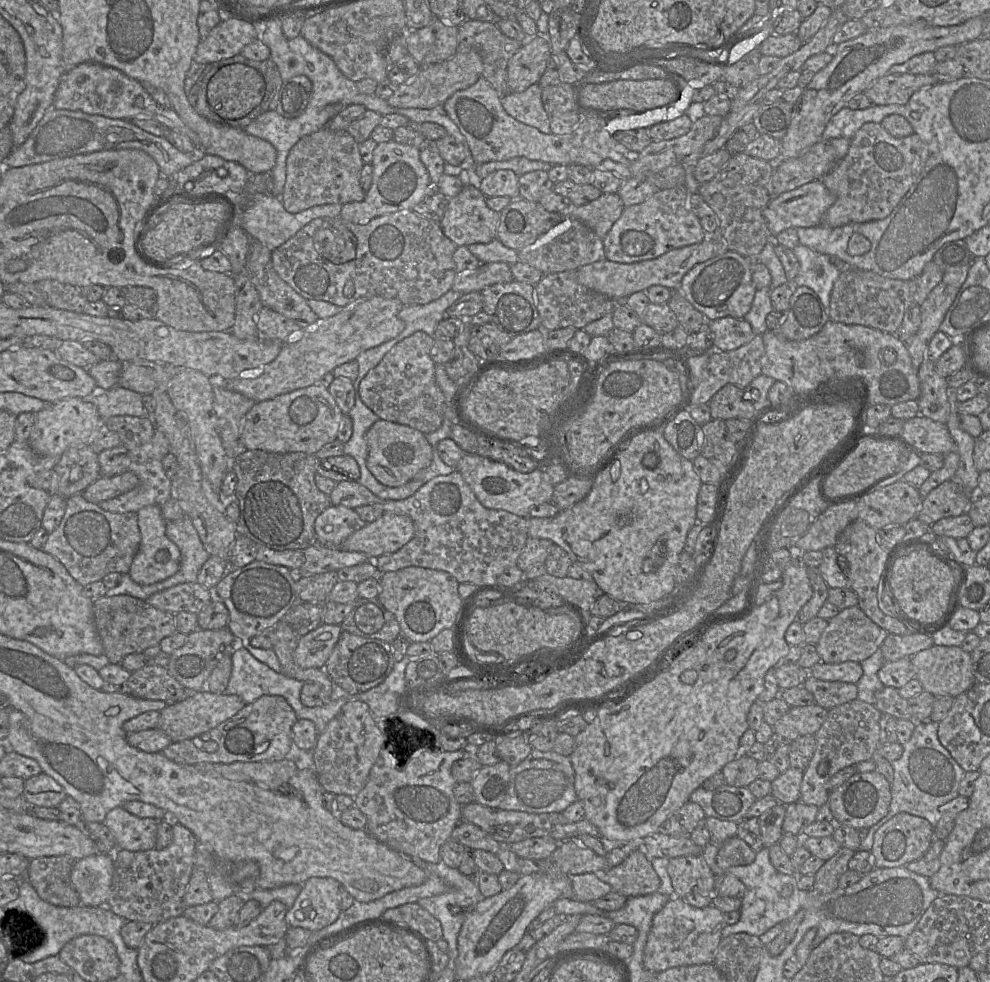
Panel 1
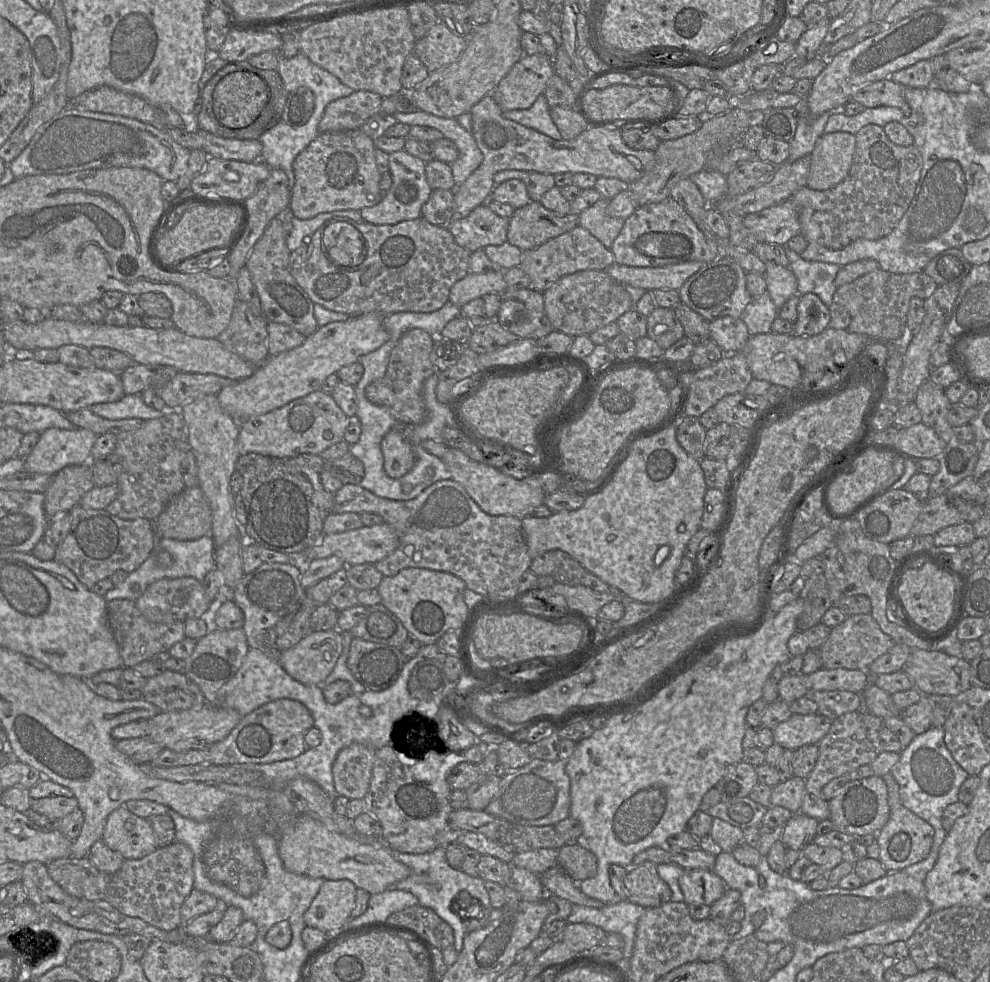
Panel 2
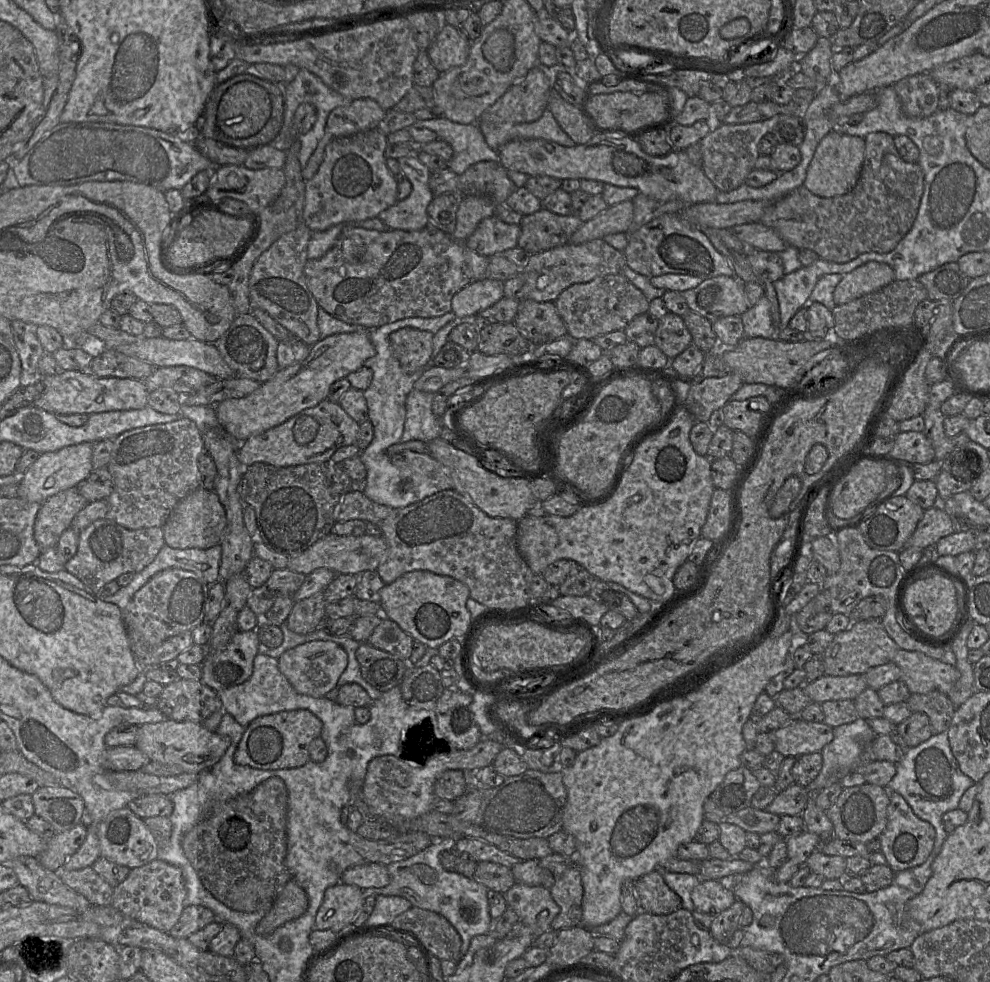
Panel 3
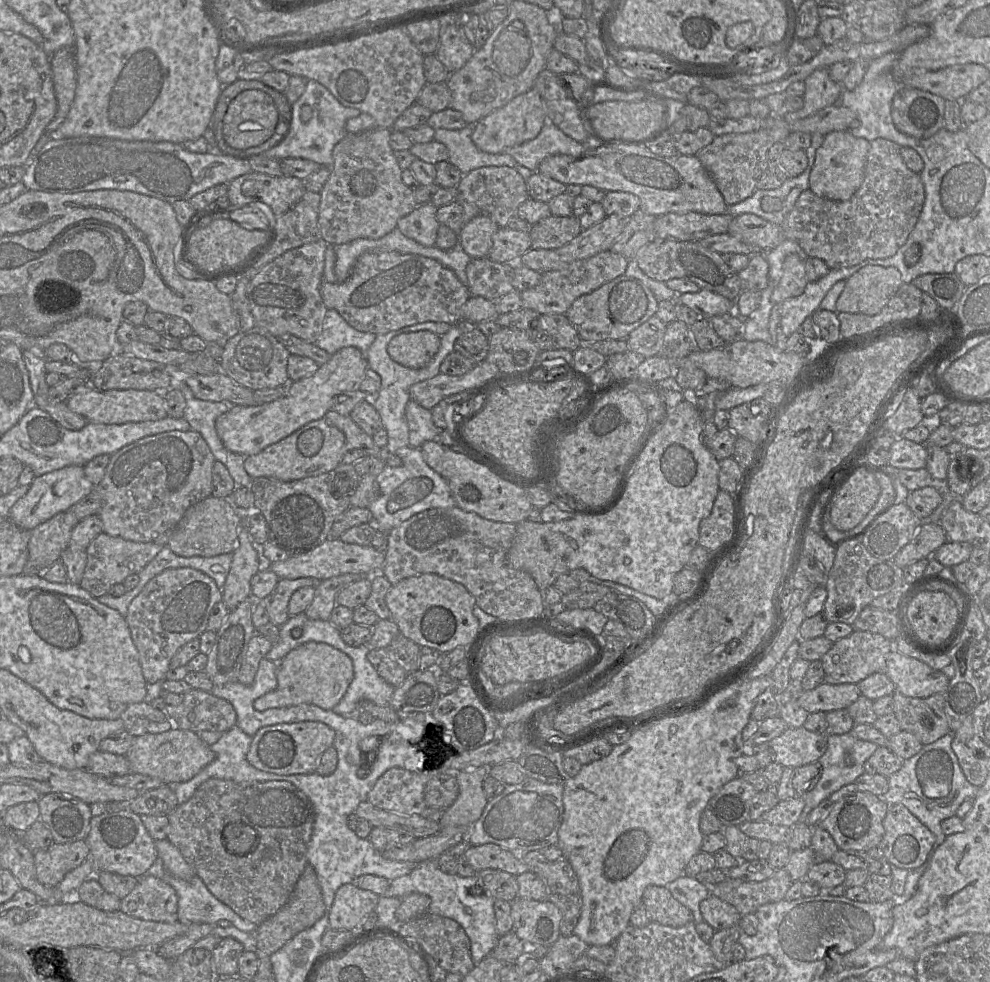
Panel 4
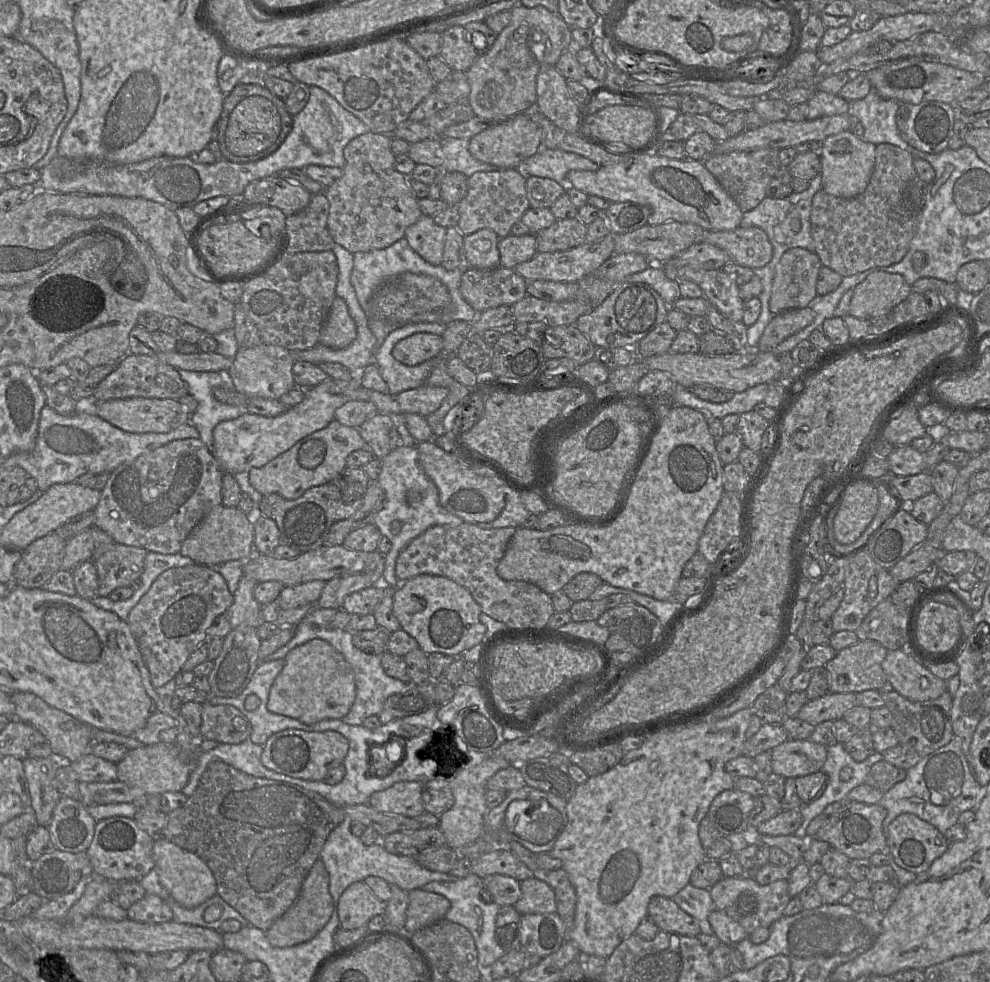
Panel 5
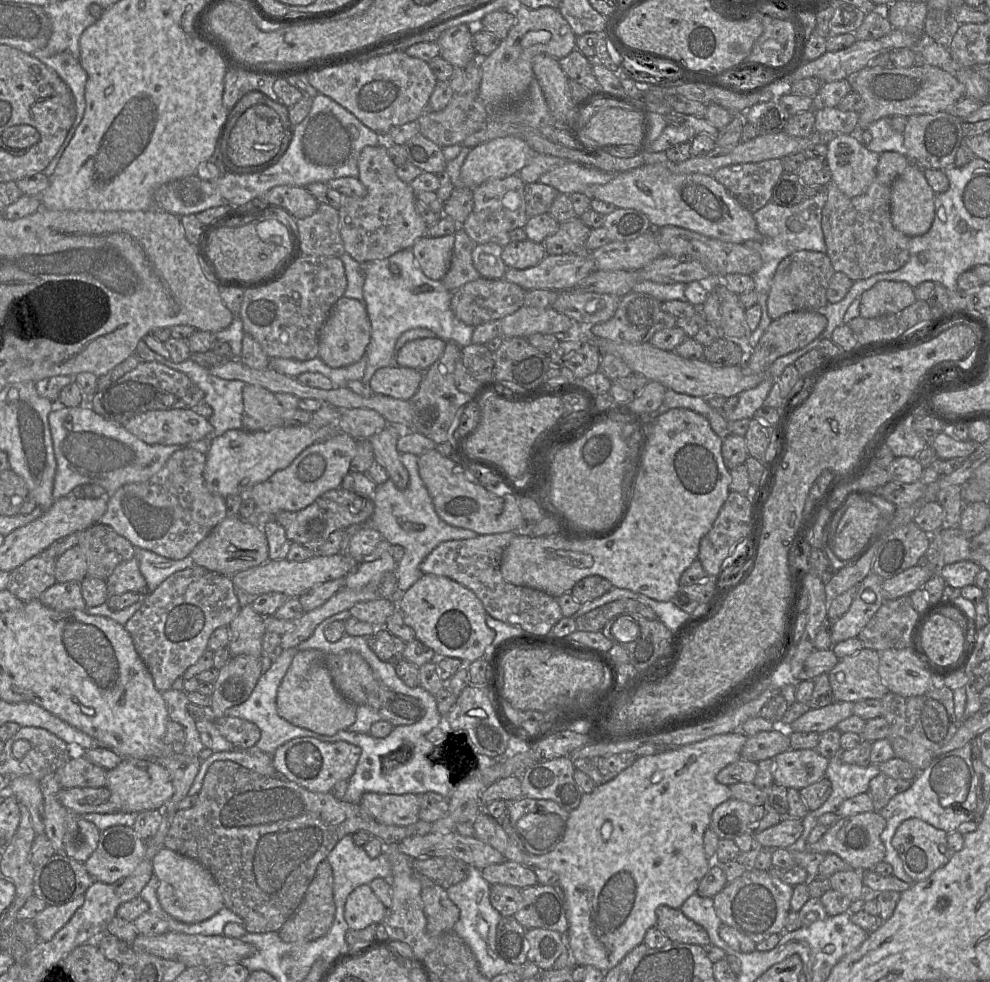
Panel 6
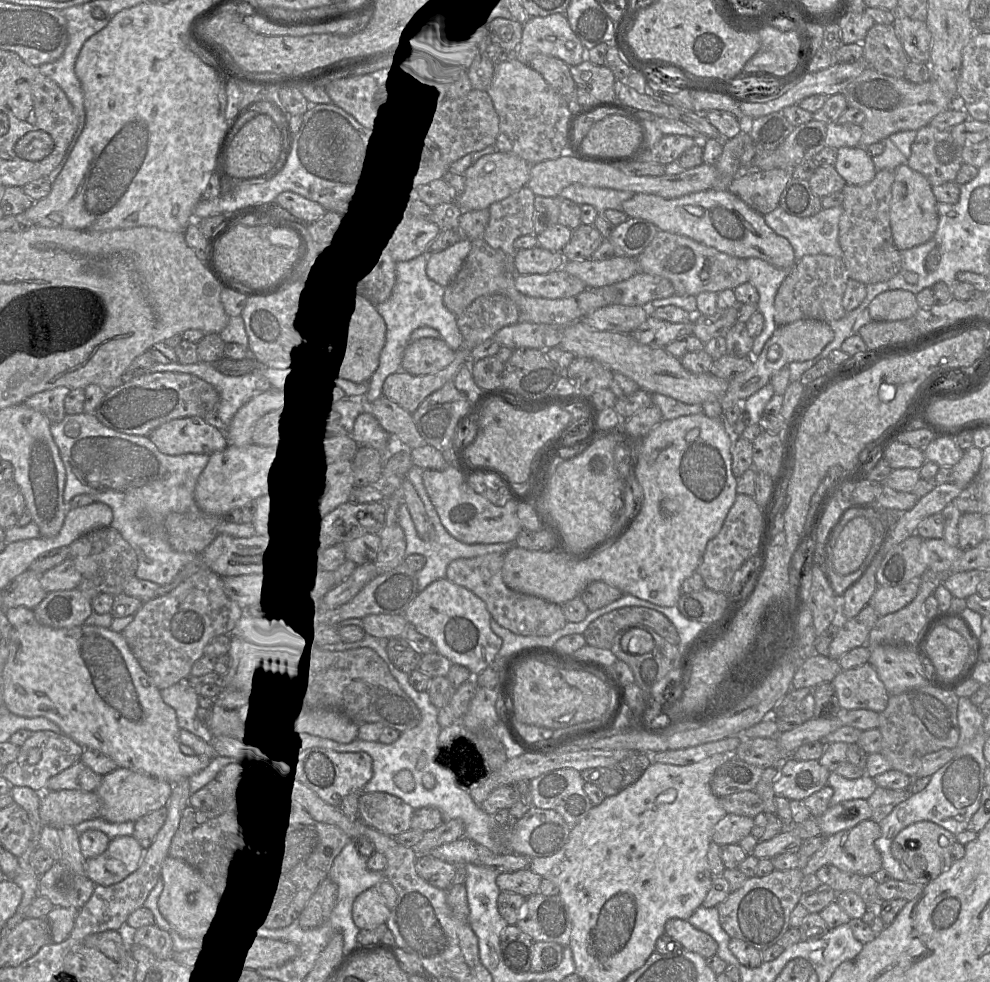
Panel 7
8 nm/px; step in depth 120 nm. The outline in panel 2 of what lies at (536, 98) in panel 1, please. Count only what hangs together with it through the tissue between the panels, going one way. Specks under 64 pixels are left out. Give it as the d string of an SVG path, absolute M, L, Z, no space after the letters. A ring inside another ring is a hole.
M543 94L540 95L528 109L508 110L503 112L504 117L507 119L532 128L555 140L563 140L550 116L549 105Z

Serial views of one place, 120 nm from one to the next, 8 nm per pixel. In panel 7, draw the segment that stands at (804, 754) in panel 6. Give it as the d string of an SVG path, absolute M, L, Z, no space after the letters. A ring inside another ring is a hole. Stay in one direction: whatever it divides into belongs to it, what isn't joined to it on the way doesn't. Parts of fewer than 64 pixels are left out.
M789 757L779 766L773 790L776 796L788 800L804 800L828 785L829 774L817 760L800 761Z

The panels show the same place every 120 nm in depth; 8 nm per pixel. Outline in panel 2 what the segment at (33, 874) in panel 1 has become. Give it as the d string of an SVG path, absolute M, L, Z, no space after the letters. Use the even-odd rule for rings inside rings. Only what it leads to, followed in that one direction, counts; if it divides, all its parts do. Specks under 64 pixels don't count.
M63 857L46 865L49 876L68 894L89 901L105 899L111 876L100 872L88 857Z

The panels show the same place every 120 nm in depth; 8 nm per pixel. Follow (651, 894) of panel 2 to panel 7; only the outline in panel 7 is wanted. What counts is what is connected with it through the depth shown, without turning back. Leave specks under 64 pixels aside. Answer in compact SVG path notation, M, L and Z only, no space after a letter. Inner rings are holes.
M669 919L665 923L665 933L680 942L685 949L698 953L705 959L717 954L716 940L708 933L695 928L688 920Z

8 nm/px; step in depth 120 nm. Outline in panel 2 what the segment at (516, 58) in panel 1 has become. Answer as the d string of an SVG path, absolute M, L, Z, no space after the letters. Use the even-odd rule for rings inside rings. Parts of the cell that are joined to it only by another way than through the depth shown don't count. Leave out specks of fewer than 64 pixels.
M545 52L524 55L497 85L493 98L502 111L528 109L554 74L553 59Z

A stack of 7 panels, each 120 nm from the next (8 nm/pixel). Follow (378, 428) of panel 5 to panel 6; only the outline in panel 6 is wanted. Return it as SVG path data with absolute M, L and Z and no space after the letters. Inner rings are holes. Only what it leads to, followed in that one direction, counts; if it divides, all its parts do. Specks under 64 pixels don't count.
M388 424L384 429L369 438L374 452L374 460L383 466L389 478L400 490L405 490L409 483L409 474L400 460L397 450L399 435L393 425Z

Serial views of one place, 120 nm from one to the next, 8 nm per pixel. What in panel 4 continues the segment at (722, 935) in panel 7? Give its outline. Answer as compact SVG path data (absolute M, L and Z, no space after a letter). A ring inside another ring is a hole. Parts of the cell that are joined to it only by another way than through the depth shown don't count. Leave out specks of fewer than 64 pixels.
M685 874L667 885L673 897L686 906L693 914L694 923L704 921L700 911L700 903L709 896L708 887Z

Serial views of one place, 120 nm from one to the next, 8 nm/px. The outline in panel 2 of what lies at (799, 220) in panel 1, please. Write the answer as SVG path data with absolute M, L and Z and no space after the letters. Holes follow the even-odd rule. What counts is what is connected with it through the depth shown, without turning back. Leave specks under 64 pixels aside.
M790 200L745 215L743 223L759 242L782 246L801 231L797 210Z

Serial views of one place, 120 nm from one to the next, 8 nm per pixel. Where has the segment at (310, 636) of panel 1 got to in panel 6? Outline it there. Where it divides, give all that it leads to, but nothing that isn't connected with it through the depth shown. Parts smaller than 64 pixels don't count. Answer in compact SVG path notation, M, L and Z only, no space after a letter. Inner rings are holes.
M315 649L294 656L279 686L276 705L279 716L291 724L327 736L347 730L355 722L358 706L341 695L324 664L324 654Z

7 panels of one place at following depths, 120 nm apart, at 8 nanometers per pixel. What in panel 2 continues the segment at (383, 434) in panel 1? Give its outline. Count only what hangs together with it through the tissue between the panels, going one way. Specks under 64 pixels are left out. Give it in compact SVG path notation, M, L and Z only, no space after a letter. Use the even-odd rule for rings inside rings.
M400 425L384 436L381 449L384 470L389 477L398 479L413 468L416 458L412 444L401 433Z

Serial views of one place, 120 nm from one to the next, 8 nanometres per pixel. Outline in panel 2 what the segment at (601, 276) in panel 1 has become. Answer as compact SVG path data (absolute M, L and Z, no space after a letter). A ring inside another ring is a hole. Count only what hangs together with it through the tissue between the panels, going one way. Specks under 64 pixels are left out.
M688 261L662 267L632 267L614 263L605 271L623 285L630 285L646 291L679 290L688 278L701 269L703 264L706 263Z

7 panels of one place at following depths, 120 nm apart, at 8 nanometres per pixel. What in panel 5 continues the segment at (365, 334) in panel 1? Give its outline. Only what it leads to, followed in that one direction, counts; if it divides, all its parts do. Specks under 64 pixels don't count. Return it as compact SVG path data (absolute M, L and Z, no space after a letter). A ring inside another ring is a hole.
M328 377L320 384L306 389L304 399L299 404L289 407L281 415L265 417L257 414L242 413L236 419L218 423L213 430L213 456L222 471L234 475L239 472L248 472L251 468L260 468L290 449L302 438L325 428L334 419L336 409L348 401L345 396L330 393L331 384L336 384L336 379Z

